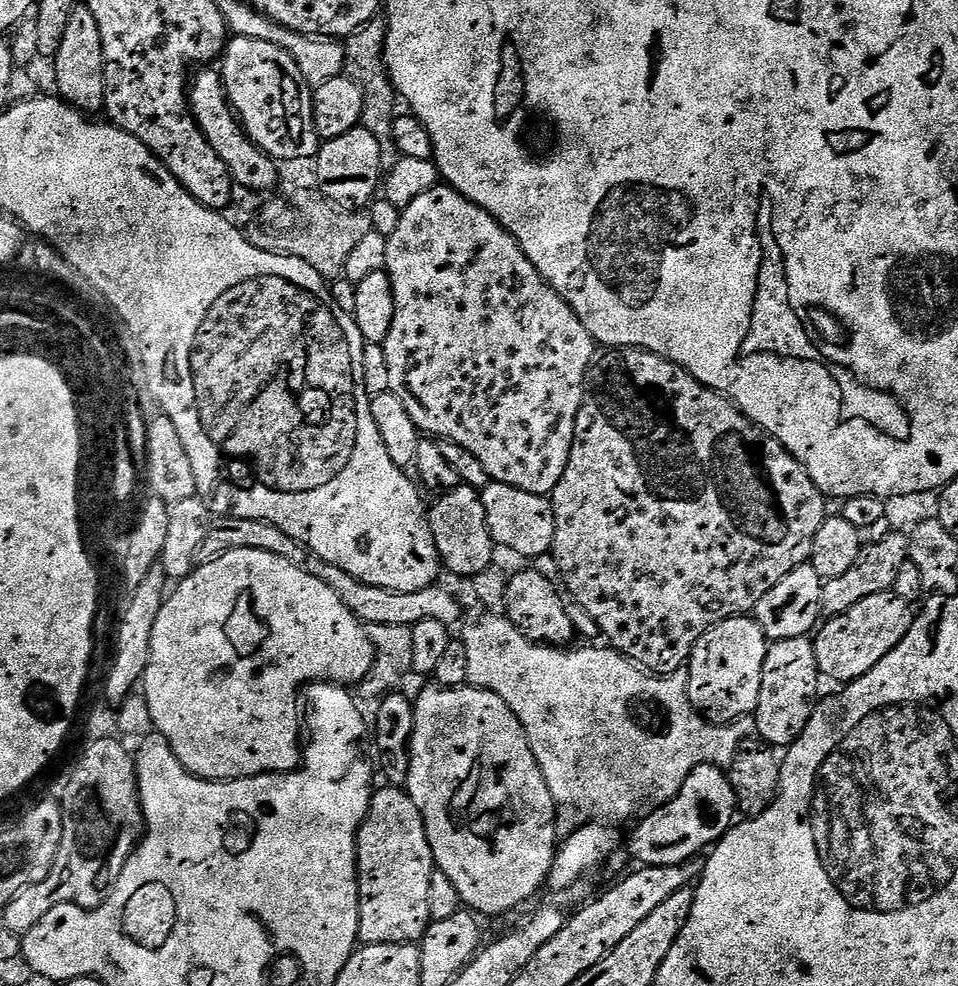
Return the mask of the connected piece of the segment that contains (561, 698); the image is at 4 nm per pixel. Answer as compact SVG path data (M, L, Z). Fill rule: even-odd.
M484 614L481 617L481 620L472 620L468 625L466 625L467 623L463 625L463 628L465 628L464 633L462 633L462 639L466 646L468 684L473 688L482 689L482 691L492 691L498 697L502 698L502 701L506 702L506 706L517 716L518 722L522 724L526 738L529 739L530 750L533 751L534 758L542 770L542 776L546 778L546 786L549 787L550 794L556 803L556 830L561 837L569 836L572 832L576 832L579 828L584 828L588 824L628 820L635 812L641 811L640 813L643 813L647 808L661 808L663 804L675 798L678 790L682 790L682 782L686 782L686 778L690 778L690 773L696 767L703 764L731 765L740 743L744 740L753 739L756 736L755 715L739 716L731 724L725 725L717 724L700 715L688 697L687 667L680 668L673 676L653 676L645 672L640 665L634 663L630 658L626 658L621 652L614 650L610 646L603 646L604 648L596 648L600 646L584 646L588 648L580 648L577 652L568 652L572 650L561 650L556 646L545 646L530 642L510 623L507 615L493 616L491 614ZM639 700L653 700L654 703L661 704L664 707L664 712L668 715L668 729L665 732L647 732L646 729L640 727L639 722L636 721L635 714L632 713L632 707Z

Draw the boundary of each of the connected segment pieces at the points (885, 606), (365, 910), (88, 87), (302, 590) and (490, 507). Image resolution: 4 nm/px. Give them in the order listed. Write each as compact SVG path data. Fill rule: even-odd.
M883 592L862 598L862 602L846 610L846 614L825 619L814 636L821 677L825 681L837 680L837 685L847 686L874 670L886 654L894 652L910 635L914 619L912 608L909 601L898 598L895 592Z
M377 787L356 839L356 873L360 891L359 943L414 944L432 923L430 878L434 861L418 806L403 787Z
M77 6L70 14L70 26L66 26L66 34L62 34L62 46L58 46L54 57L56 63L56 88L61 100L79 108L85 114L99 113L104 106L104 51L102 50L102 30L98 30L98 22L94 14L86 6Z
M243 548L242 550L230 550L226 554L217 556L214 560L201 563L190 573L184 580L179 581L175 585L176 588L171 589L170 595L165 599L162 610L158 610L158 622L154 622L154 635L150 638L150 662L144 671L144 679L142 681L142 694L146 698L146 702L150 706L150 718L152 719L152 727L159 735L166 738L168 745L172 747L172 753L178 758L178 762L182 762L182 766L194 776L201 776L203 780L241 780L247 776L261 776L267 772L295 772L302 763L302 740L300 744L300 724L302 728L302 708L296 705L296 699L301 699L302 686L310 684L338 684L341 686L356 686L360 681L370 675L372 667L375 664L375 648L371 644L368 637L368 628L361 624L358 618L354 618L354 614L350 614L350 610L346 610L346 602L342 602L342 598L330 586L326 586L326 582L322 582L318 578L314 578L310 574L306 574L306 570L298 570L298 566L286 562L286 558L278 558L278 554L266 554L266 550L250 550Z
M489 482L480 492L482 506L486 506L486 522L493 545L509 548L520 556L547 556L554 542L554 510L547 496L518 490L518 486L506 486Z

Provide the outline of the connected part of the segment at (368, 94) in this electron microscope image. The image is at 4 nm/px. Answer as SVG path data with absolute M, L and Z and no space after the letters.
M377 18L366 22L366 26L359 28L354 34L350 34L343 41L346 50L346 62L344 71L346 75L358 86L362 86L364 95L364 119L362 127L376 134L382 142L384 149L385 169L398 166L400 161L400 151L394 142L394 122L398 115L398 93L396 87L392 85L392 79L388 73L387 62L384 57L384 47L387 44L388 26L383 19Z

